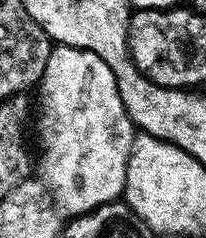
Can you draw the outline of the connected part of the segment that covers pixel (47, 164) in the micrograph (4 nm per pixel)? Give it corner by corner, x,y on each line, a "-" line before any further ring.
57,45
50,50
45,68
41,74
39,84
41,90
41,104
35,107
35,123
37,119
37,143
41,146
41,160
36,160
35,167
39,172
39,178
45,184
46,191
49,192
53,203
58,212
65,211
69,217
82,217
88,215
98,209
104,208
104,203
109,203
112,199
120,200
125,189
125,178
127,177
127,165
129,164
129,150
133,148
135,142
135,128
129,119
129,114
125,111
123,101
119,97
119,89
117,88
117,78
115,73
111,73
111,69
107,65
107,61
103,61
103,57
99,57
94,51
84,51
82,47
67,47

